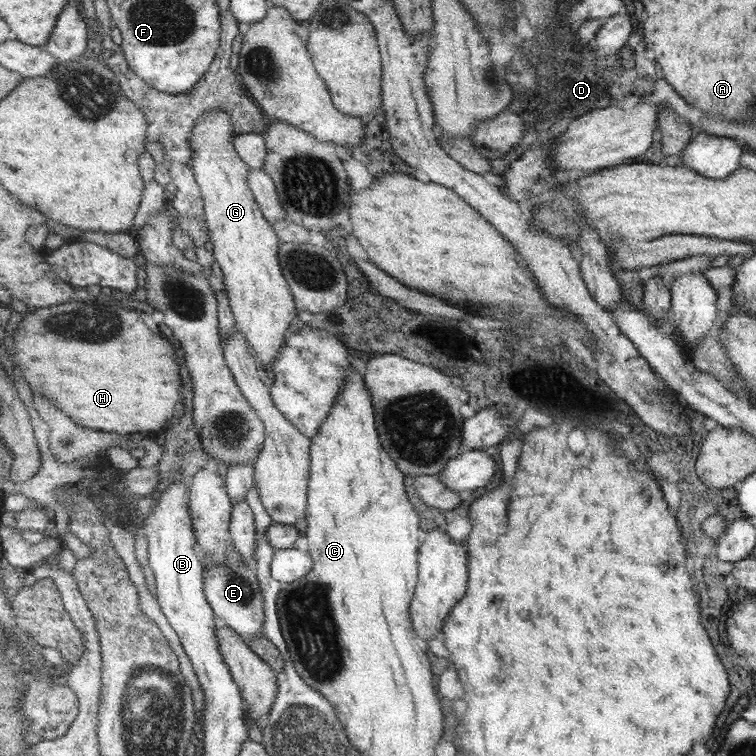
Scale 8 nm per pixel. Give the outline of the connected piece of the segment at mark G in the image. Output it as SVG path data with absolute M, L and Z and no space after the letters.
M215 109L209 115L199 119L190 138L193 158L189 165L202 190L205 201L204 213L214 246L213 258L223 270L225 285L230 296L230 305L237 325L241 327L243 334L246 334L250 348L257 354L257 360L271 368L272 364L276 363L274 360L281 356L281 352L286 347L289 326L297 318L298 303L284 276L282 261L279 258L279 248L283 243L275 234L276 230L272 224L266 220L260 204L255 198L255 193L250 187L248 176L252 168L236 149L234 140L237 134L232 122L232 116L225 109Z

